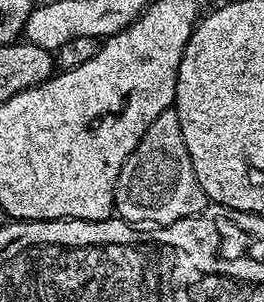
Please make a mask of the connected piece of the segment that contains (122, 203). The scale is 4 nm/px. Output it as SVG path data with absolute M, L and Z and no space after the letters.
M174 109L161 113L145 137L141 137L137 149L129 153L125 165L121 165L115 186L114 214L132 225L168 227L170 223L192 219L208 206L207 194L193 173L193 161L189 161L189 149L185 149L177 113Z

